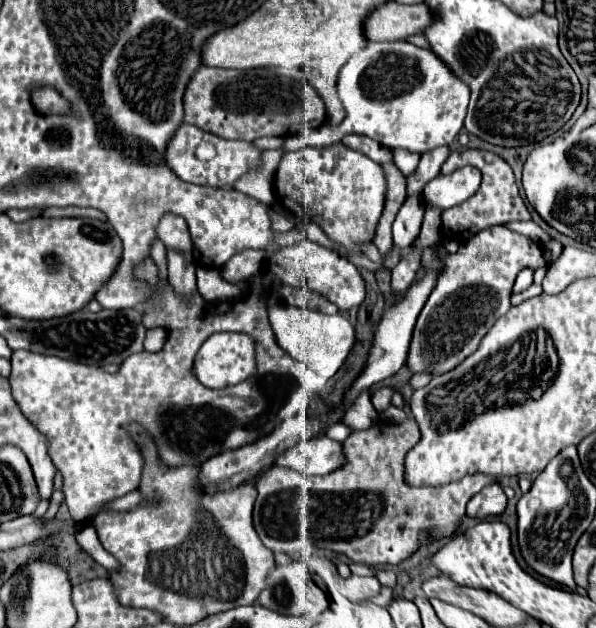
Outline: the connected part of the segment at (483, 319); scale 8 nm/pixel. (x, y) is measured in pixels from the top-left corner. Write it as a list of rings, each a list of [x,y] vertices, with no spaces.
[[[505,226],[477,232],[477,236],[461,242],[457,254],[445,252],[439,244],[439,258],[443,260],[441,276],[417,318],[407,352],[407,366],[413,374],[445,374],[471,356],[479,348],[483,336],[493,328],[497,314],[507,312],[507,292],[503,292],[505,280],[513,282],[519,270],[527,266],[545,266],[541,244]]]

